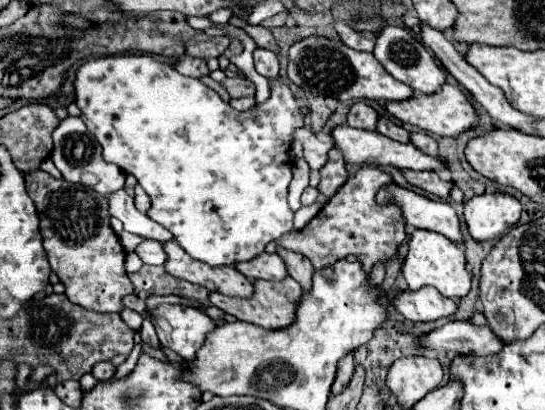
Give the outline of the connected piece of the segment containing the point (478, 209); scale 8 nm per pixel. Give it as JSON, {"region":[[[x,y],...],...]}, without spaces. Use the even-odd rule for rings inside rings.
{"region":[[[502,192],[480,194],[464,204],[464,218],[474,240],[494,240],[510,230],[522,214],[522,204]]]}

